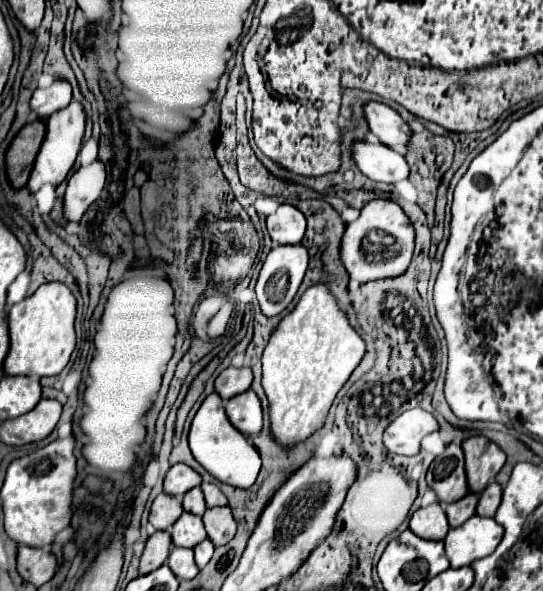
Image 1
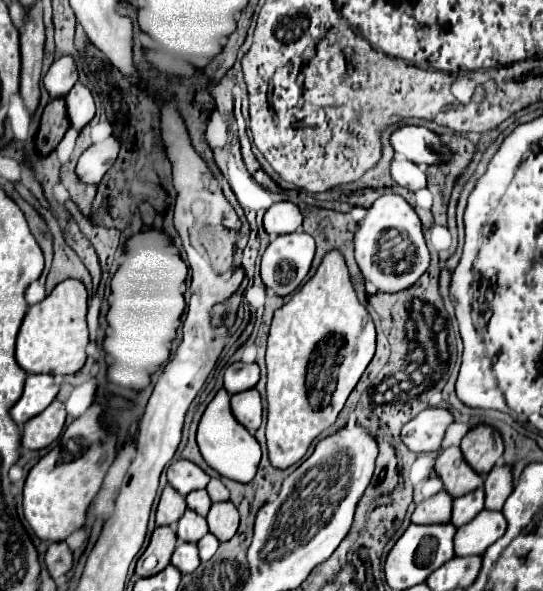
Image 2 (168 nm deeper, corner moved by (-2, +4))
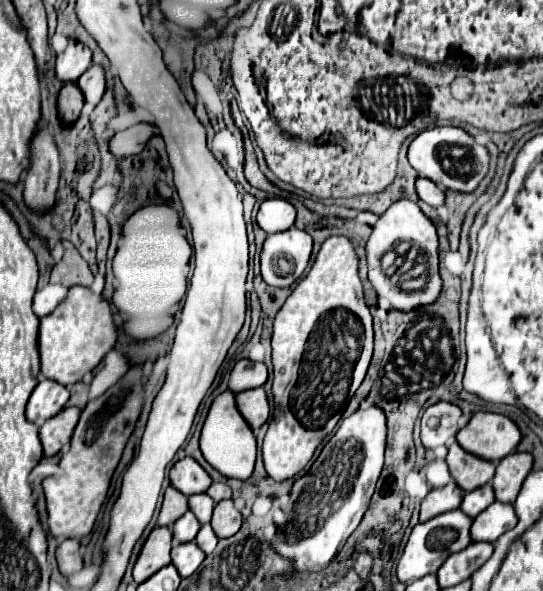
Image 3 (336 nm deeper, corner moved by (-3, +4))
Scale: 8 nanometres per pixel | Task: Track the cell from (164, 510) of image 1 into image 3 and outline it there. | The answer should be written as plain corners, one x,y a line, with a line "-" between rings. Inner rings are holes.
168,485
164,493
164,503
158,515
158,525
172,527
186,511
188,511
188,497
182,495
178,489
174,489
172,485

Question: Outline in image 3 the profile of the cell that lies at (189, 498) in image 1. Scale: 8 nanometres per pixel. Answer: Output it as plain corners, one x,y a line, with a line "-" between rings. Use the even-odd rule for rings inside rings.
200,493
200,495
190,495
188,497
188,505
190,505
190,511
196,515
196,519
200,523
210,523
210,517
212,517
212,509
214,509
214,501
212,497
208,497
206,493

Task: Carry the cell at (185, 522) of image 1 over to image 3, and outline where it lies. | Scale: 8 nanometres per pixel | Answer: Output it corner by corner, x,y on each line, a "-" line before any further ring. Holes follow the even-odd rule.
188,511
184,513
172,527
172,533
174,533
174,539
178,543
188,543
188,541
194,541
196,539
196,533
200,529
200,523
198,519

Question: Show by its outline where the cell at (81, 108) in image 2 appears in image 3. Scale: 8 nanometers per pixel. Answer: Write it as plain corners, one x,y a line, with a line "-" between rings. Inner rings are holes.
92,65
92,67
78,79
78,87
80,87
80,91
82,91
86,103
88,103
88,97
90,97
90,101
96,97
96,101
100,103
102,93
104,93
104,87
106,87
104,69
102,69
100,65

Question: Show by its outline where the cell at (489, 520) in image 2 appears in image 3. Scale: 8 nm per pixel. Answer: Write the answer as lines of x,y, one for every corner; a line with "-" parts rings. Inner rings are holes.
496,501
474,519
470,527
470,539
472,543
480,543
480,541
494,543
500,535
504,535
514,525
516,525
516,513
512,505
500,505

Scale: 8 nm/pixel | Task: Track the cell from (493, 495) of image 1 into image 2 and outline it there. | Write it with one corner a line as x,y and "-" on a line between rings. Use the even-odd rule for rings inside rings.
495,465
485,477
485,509
501,511
513,491
511,465

